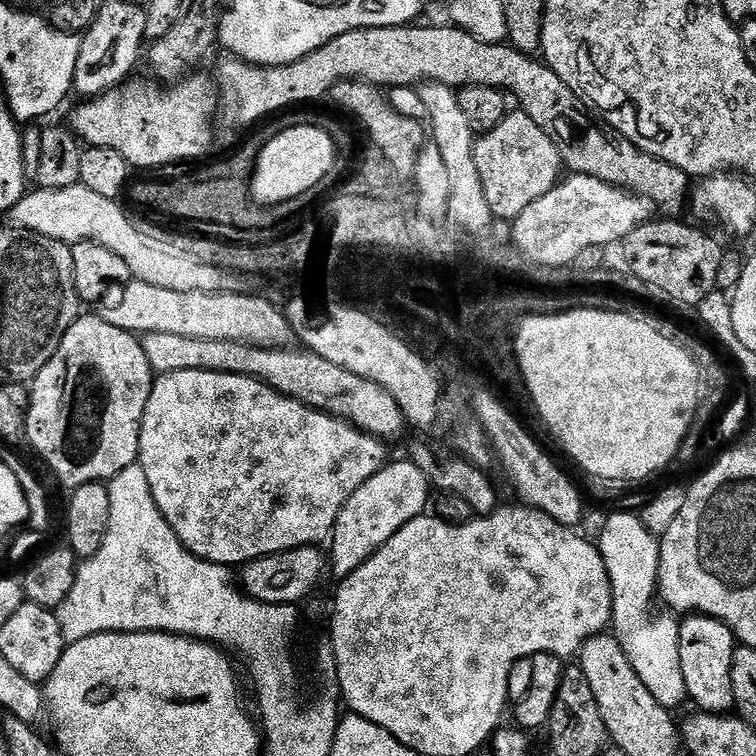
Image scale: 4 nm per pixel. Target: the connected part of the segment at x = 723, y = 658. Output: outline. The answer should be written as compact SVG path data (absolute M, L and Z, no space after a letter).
M688 614L680 620L680 657L682 658L682 678L686 678L687 699L696 703L702 712L728 714L736 707L736 691L732 681L732 663L738 641L732 631L720 620L699 614Z

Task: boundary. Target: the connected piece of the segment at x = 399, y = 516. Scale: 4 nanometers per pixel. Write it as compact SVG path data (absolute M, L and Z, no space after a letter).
M393 459L385 463L374 478L362 482L358 490L354 490L354 498L342 506L342 514L338 514L336 527L330 533L332 556L330 552L330 572L336 578L349 576L362 562L366 562L385 544L402 526L425 515L430 493L430 481L426 474L411 459Z

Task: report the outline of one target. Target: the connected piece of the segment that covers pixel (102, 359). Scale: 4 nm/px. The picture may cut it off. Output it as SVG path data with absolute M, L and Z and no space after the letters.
M81 314L76 321L66 330L54 358L42 366L42 370L30 384L30 395L28 397L28 431L26 433L27 443L32 443L32 448L52 467L52 472L65 484L68 490L82 486L83 484L95 484L97 482L110 482L126 466L137 463L140 459L140 431L142 430L142 418L146 414L146 402L150 402L150 390L154 383L154 373L150 366L150 360L146 358L143 343L133 333L122 330L118 326L110 326L103 315L87 316Z

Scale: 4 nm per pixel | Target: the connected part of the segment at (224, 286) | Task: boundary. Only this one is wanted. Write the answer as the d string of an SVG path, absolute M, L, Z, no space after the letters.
M78 183L62 190L37 187L35 191L25 191L24 197L12 207L11 227L37 232L69 246L92 240L118 254L118 258L130 266L132 280L141 280L150 286L162 286L162 290L227 292L241 287L239 275L223 272L218 266L206 266L206 262L197 256L179 251L173 241L171 244L168 240L147 236L142 229L136 228L135 222L119 208L121 205L117 201L94 194L94 190L85 184Z

